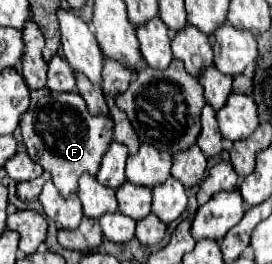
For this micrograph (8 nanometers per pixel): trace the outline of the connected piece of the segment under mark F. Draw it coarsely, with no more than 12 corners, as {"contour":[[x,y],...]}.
{"contour":[[80,93],[22,115],[26,151],[60,195],[108,151],[114,121]]}

